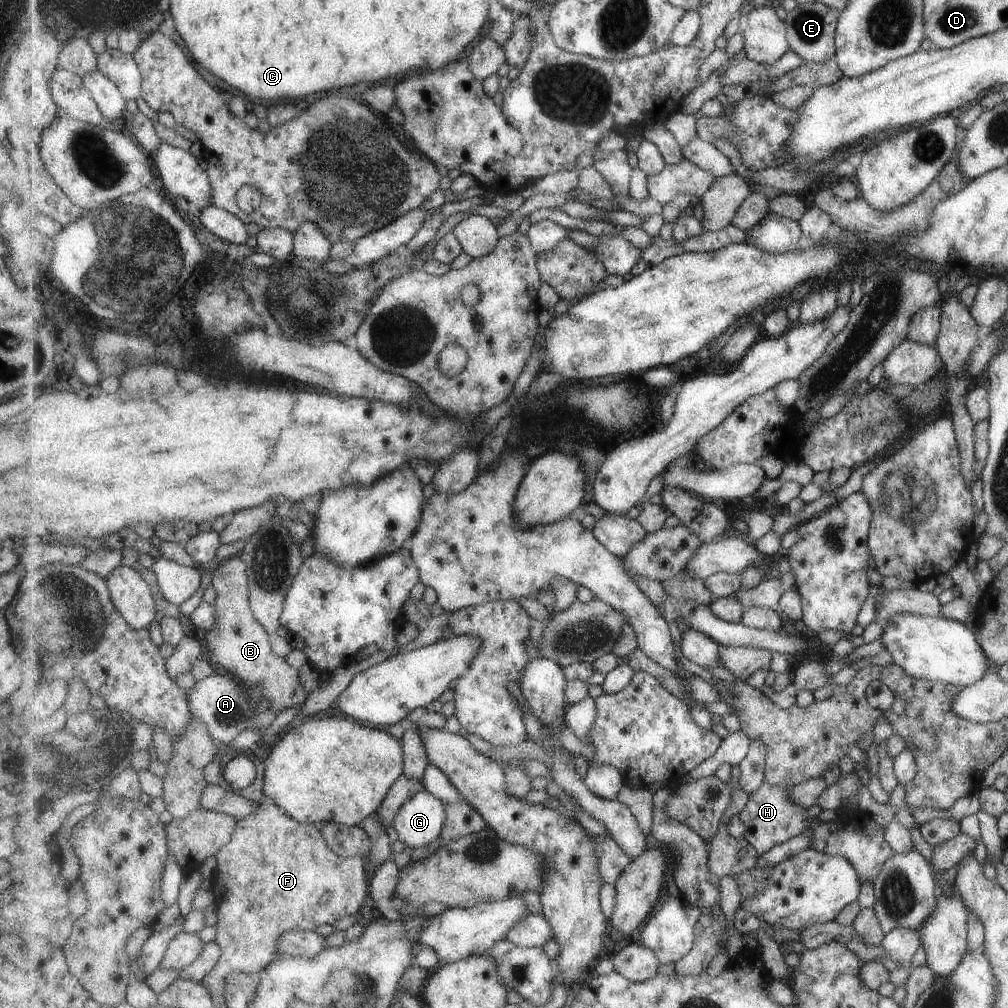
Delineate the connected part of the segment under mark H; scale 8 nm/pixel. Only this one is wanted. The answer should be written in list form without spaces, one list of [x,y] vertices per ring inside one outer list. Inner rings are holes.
[[[765,781],[759,790],[749,795],[749,800],[740,812],[740,819],[747,827],[744,838],[758,851],[760,856],[772,847],[787,842],[790,836],[799,835],[801,831],[807,830],[810,821],[807,814],[804,814],[804,810],[795,802],[791,802],[789,798],[793,788],[794,786],[785,785],[771,786]]]

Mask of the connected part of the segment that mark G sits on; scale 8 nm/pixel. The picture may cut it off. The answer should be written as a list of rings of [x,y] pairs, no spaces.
[[[422,791],[399,810],[394,829],[398,839],[412,850],[442,838],[446,821],[446,804],[435,794]]]

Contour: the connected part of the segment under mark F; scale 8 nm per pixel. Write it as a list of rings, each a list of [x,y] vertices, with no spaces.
[[[274,802],[260,805],[257,812],[239,819],[231,842],[219,850],[216,858],[218,876],[213,878],[219,880],[221,898],[215,942],[222,947],[222,958],[203,981],[215,1002],[227,1005],[227,978],[231,978],[234,972],[257,976],[281,959],[278,942],[283,934],[315,931],[320,926],[333,925],[342,918],[359,918],[361,908],[367,904],[365,898],[369,896],[370,884],[365,878],[365,871],[368,870],[365,856],[345,857],[337,854],[327,845],[322,825],[298,822]]]

